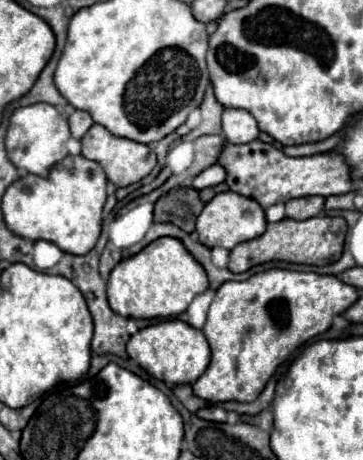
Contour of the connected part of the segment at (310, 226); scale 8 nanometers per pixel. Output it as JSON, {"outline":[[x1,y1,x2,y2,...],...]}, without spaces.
{"outline":[[317,215,317,217,309,217,305,221,283,219,277,223,269,223,267,231,261,237,239,243,237,247,233,247,227,267,233,273,243,273,243,271,247,271,255,265,267,263,267,261,287,261,287,263,301,263,301,265,327,265,327,263,339,261,345,235,347,235,347,223,343,217]]}

